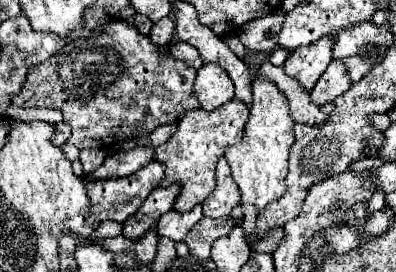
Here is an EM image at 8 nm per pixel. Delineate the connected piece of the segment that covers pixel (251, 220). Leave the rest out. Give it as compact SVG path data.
M254 77L252 83L252 109L250 119L244 129L244 137L240 143L226 149L224 157L228 159L228 165L232 169L232 177L242 193L242 211L244 217L240 221L240 227L244 229L246 241L254 241L256 237L256 219L260 215L260 209L268 207L272 201L280 199L280 191L286 189L286 173L288 173L288 157L294 143L294 131L292 131L292 117L288 111L288 101L276 87L260 77Z

